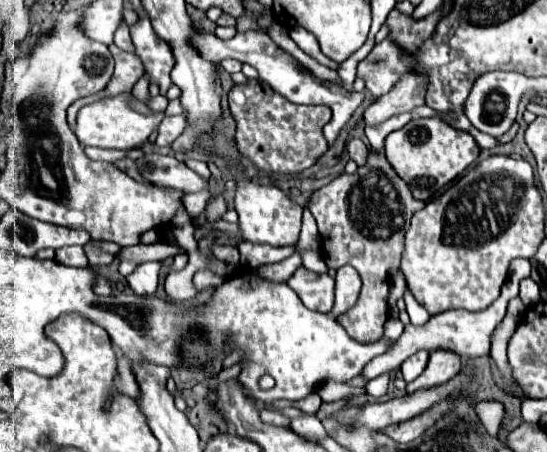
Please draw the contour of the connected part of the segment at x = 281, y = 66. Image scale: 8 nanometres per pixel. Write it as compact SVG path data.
M196 32L194 34L194 44L196 48L202 52L202 56L210 58L214 64L222 62L224 58L236 58L240 62L248 62L252 64L258 72L262 80L268 80L268 84L280 92L282 96L286 96L290 102L295 104L323 104L328 106L332 111L332 118L329 123L323 127L324 138L328 142L328 146L332 146L340 132L344 130L344 126L350 122L354 110L364 102L362 94L352 94L352 92L344 92L342 88L334 88L330 84L318 82L314 80L312 72L308 68L304 68L298 60L292 62L292 58L288 54L284 54L282 50L278 50L278 46L270 40L270 36L266 34L256 34L256 32L238 32L234 38L230 40L220 40L214 34L202 34Z

